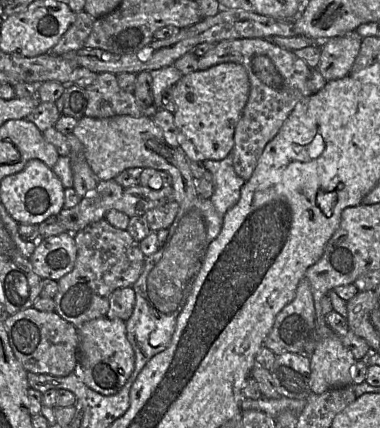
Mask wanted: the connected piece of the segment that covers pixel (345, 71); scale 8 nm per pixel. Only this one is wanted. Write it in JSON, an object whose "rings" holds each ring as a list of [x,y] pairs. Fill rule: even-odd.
{"rings":[[[355,30],[325,40],[316,68],[327,82],[350,74],[361,40],[362,37]]]}

